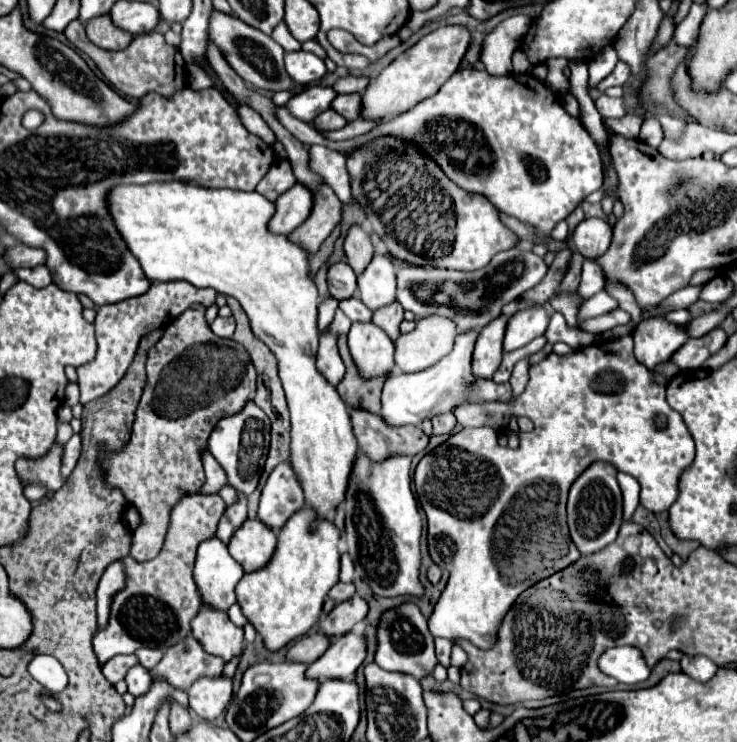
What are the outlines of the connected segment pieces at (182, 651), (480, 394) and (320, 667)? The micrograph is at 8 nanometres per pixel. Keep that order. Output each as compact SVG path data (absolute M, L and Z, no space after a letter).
M185 638L185 642L165 650L163 660L153 670L149 670L149 676L151 680L165 680L175 690L189 690L195 680L203 676L217 678L221 672L221 658L205 654L201 646L197 646L195 638Z
M467 332L459 334L455 338L453 350L441 358L435 366L415 372L415 374L393 374L393 378L385 380L383 386L383 396L381 396L381 412L379 416L383 422L391 428L399 426L419 426L423 420L431 420L433 416L453 412L457 406L465 402L506 402L511 396L511 386L509 382L498 384L493 380L485 378L475 378L471 372L471 361L477 340L477 332Z
M347 632L343 636L337 636L333 638L329 650L309 666L309 678L321 678L321 680L327 680L327 678L355 678L355 672L357 668L363 664L367 656L367 640L361 632Z

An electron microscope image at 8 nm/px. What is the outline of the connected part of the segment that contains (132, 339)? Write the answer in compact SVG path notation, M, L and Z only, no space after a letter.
M173 280L173 282L153 282L149 292L137 298L129 298L117 304L107 304L97 310L95 318L95 330L97 330L97 358L89 362L89 366L81 366L77 370L79 374L79 388L81 388L81 404L87 404L95 398L101 398L107 394L127 372L129 364L133 362L137 344L143 336L153 332L155 328L169 326L179 314L183 314L191 304L203 304L211 306L215 302L217 292L213 288L195 288L193 284L185 280Z

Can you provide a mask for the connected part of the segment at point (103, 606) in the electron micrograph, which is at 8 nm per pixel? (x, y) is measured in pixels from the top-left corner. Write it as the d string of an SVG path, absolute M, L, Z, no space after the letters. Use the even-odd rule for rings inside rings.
M117 560L101 576L96 590L99 628L105 628L107 622L109 622L109 612L111 612L113 596L119 594L125 588L125 576L123 574L125 574L125 564L121 564L121 560Z

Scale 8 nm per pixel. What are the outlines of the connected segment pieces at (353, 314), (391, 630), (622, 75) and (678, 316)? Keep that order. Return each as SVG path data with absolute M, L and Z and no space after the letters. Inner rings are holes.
M353 296L353 298L349 298L349 300L341 300L341 302L339 302L339 308L341 308L353 322L371 322L373 312L371 312L357 296Z
M413 602L387 610L381 616L377 640L379 640L379 646L377 646L375 662L387 672L401 672L401 674L413 676L415 680L423 680L425 676L429 676L433 672L433 668L437 664L433 636L427 630L427 620L419 612L417 604L413 604Z
M619 60L617 66L615 66L615 70L613 70L605 80L601 80L597 88L603 92L603 90L609 88L609 86L623 86L629 78L631 78L631 68L629 68L629 64L625 66L625 62Z
M687 309L668 312L664 317L667 321L677 324L686 324L693 318Z

